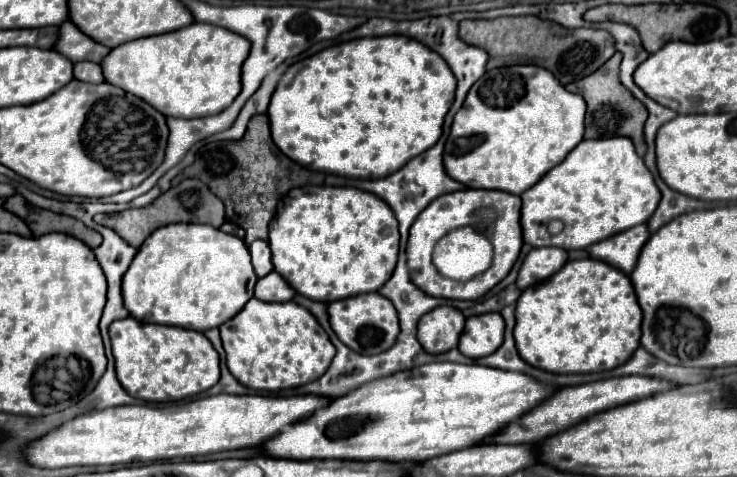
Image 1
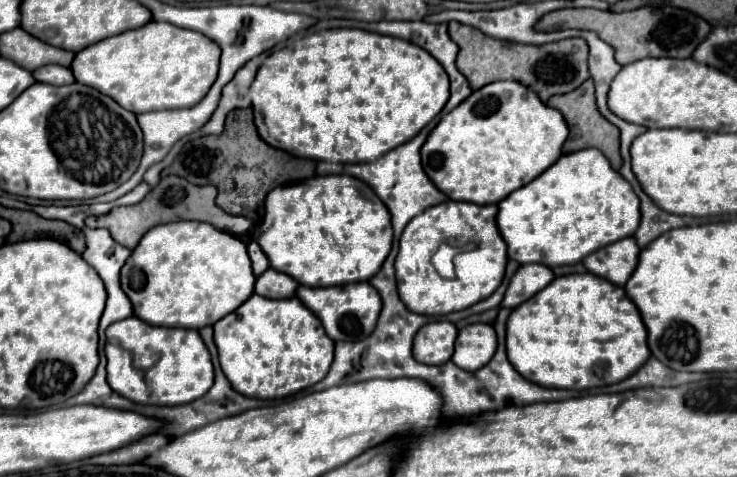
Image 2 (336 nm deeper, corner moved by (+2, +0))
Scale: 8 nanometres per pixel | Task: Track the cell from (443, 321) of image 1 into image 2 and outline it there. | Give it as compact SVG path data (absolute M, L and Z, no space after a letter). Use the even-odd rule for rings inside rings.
M433 321L423 325L413 343L413 355L425 365L443 365L453 355L457 327L449 321Z

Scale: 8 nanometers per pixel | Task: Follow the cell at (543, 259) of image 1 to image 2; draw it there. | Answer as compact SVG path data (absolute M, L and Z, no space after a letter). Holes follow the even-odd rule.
M539 263L521 265L505 291L501 307L507 307L507 309L519 307L519 303L525 303L527 299L531 299L531 295L547 287L551 279L553 279L553 273L545 265L539 265Z

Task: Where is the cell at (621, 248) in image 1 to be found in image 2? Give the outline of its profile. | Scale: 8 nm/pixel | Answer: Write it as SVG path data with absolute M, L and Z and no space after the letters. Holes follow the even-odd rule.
M627 237L621 239L619 243L595 251L583 261L583 265L587 267L589 273L599 275L609 283L615 283L617 287L625 287L627 279L631 277L631 271L635 269L637 257L639 257L639 247L633 237Z

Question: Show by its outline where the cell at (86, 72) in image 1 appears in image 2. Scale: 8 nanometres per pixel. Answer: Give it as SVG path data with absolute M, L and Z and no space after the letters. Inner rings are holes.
M43 65L33 71L33 77L39 83L49 83L49 85L69 85L75 83L75 77L71 69L61 67L61 65Z

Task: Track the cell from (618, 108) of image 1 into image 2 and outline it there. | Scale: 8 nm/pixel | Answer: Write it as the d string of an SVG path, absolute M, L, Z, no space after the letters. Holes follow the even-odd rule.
M587 79L587 83L583 83L583 87L577 87L575 91L571 93L565 93L565 95L553 95L549 101L547 101L549 107L561 111L567 127L569 127L569 137L563 145L563 153L571 153L571 151L577 151L577 149L587 149L587 147L595 147L595 149L601 149L607 157L609 157L609 163L613 165L613 169L617 171L621 167L621 155L619 155L619 129L613 127L607 119L601 117L601 113L597 111L597 105L595 105L595 89L593 89L593 81Z

